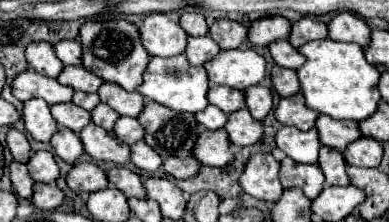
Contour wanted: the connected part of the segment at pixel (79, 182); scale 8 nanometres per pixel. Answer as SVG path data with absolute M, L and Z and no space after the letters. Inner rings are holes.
M77 162L67 172L67 186L73 192L95 192L109 186L109 180L101 168L97 168L91 162Z

